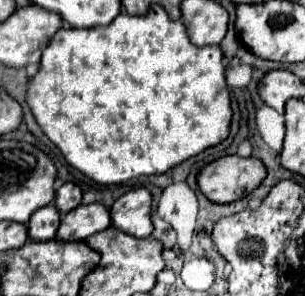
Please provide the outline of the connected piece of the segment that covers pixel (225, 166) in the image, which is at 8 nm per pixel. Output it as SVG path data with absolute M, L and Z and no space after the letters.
M225 155L209 165L205 165L197 177L197 183L201 187L201 193L211 201L211 203L227 203L227 201L239 201L245 195L249 195L253 189L257 189L261 185L261 181L265 179L267 169L263 165L263 161L249 157L243 159L239 155Z

